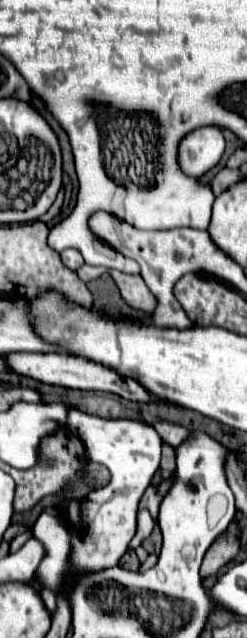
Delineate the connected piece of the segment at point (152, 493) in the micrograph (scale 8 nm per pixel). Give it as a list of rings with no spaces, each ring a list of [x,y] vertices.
[[[171,479],[163,481],[159,487],[149,487],[149,489],[145,491],[143,499],[141,499],[141,507],[147,507],[147,509],[151,511],[151,515],[153,515],[153,519],[157,517],[157,507],[159,507],[159,501],[161,501],[163,493],[167,493],[169,483],[171,483]]]

